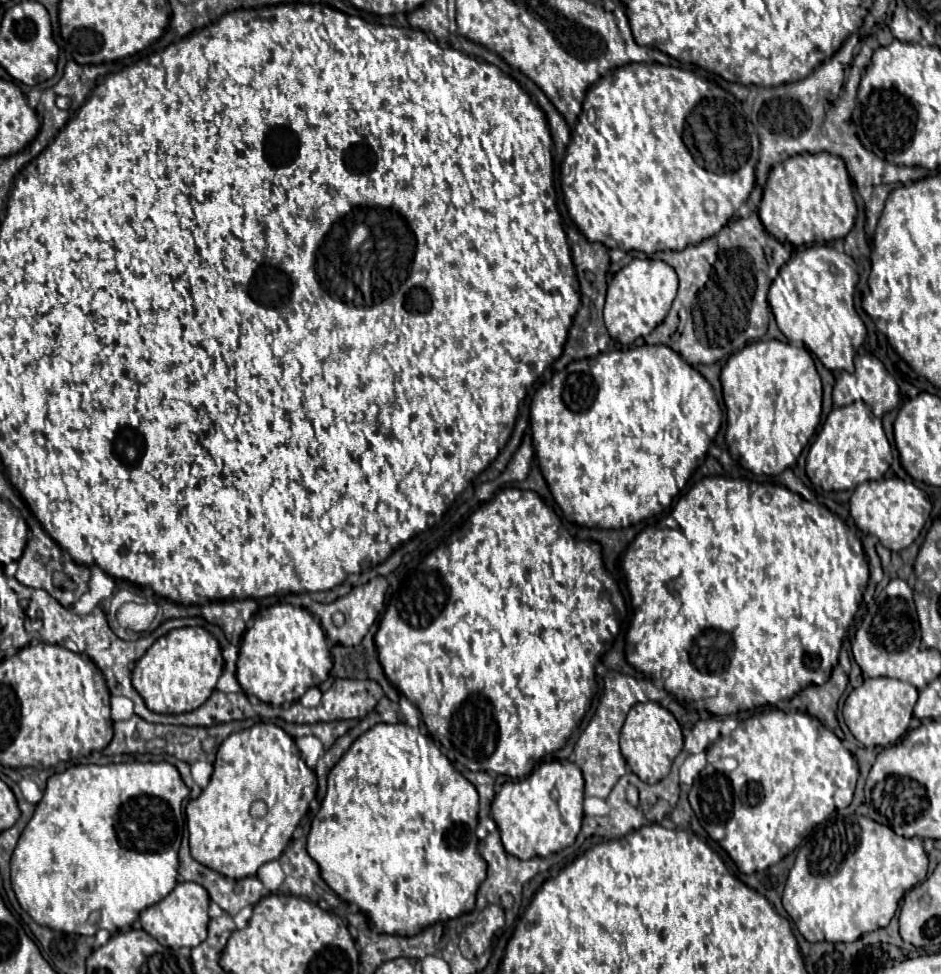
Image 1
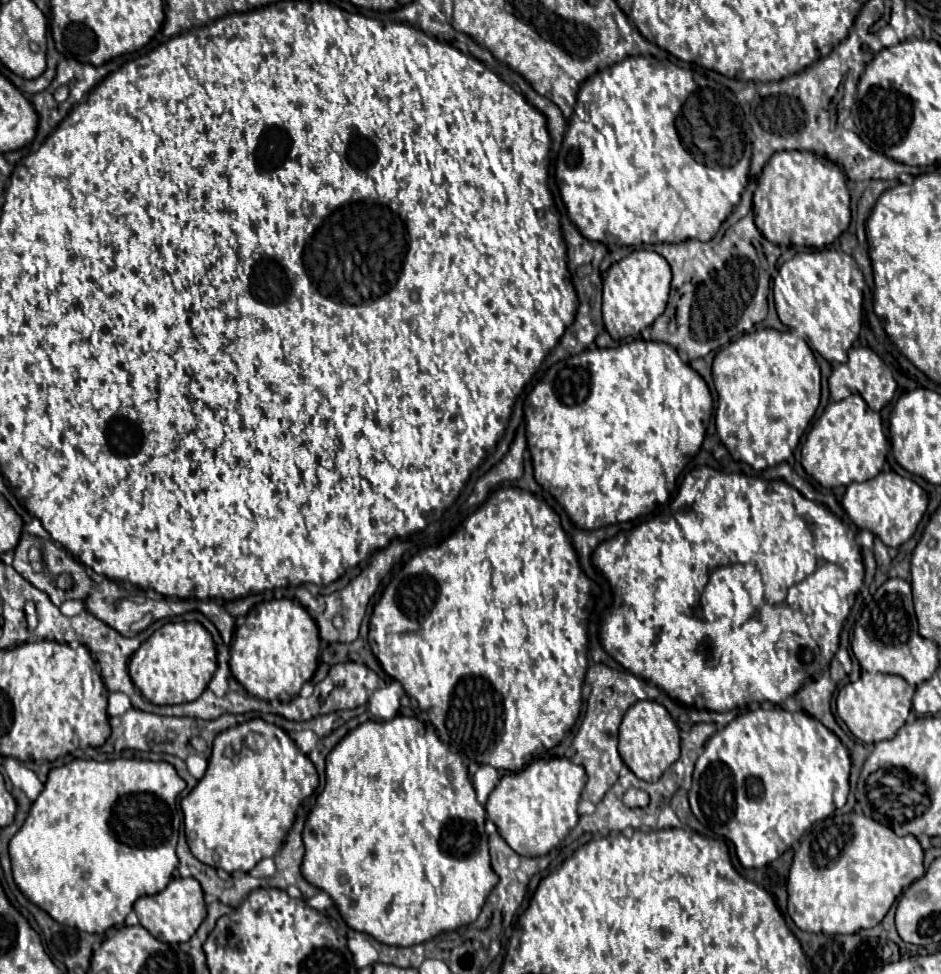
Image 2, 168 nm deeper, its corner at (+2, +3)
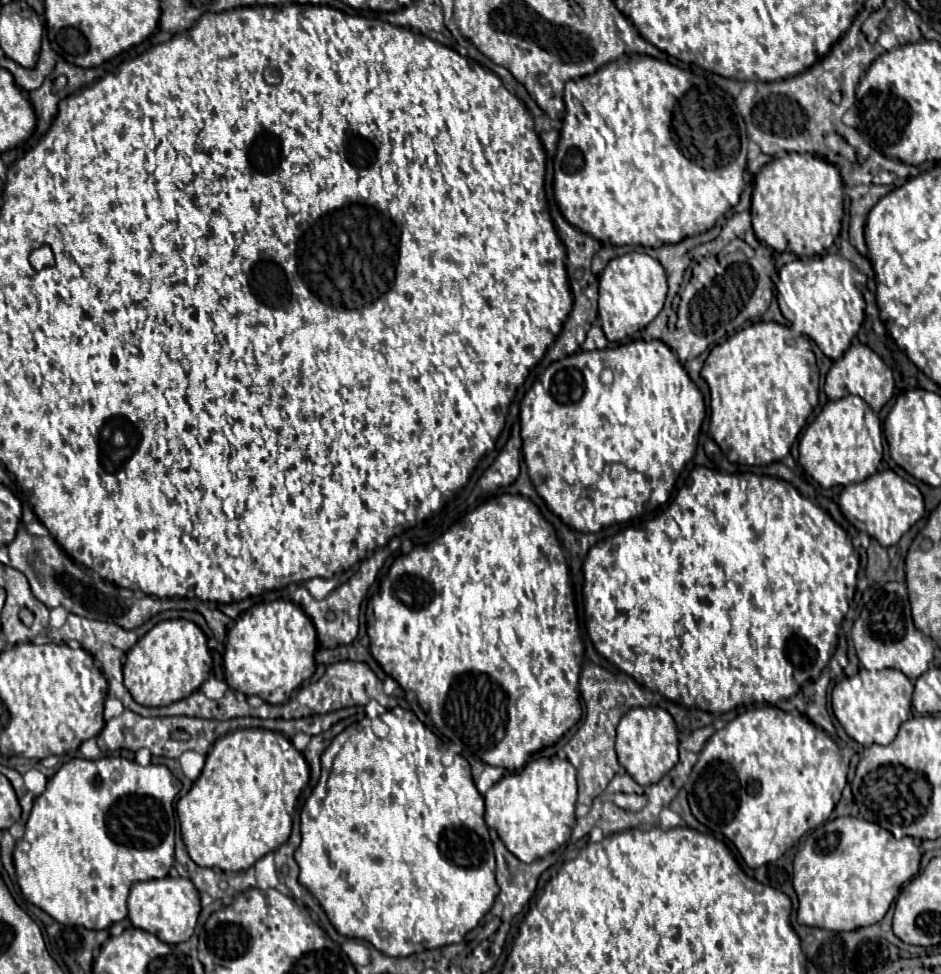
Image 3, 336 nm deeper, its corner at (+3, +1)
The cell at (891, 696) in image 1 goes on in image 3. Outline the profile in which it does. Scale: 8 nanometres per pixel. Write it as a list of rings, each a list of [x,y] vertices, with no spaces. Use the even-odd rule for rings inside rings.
[[[861,668],[857,676],[845,678],[835,684],[831,692],[833,714],[845,732],[857,740],[861,746],[871,744],[891,744],[897,736],[899,726],[909,718],[911,694],[915,680],[909,680],[899,670],[865,670]]]

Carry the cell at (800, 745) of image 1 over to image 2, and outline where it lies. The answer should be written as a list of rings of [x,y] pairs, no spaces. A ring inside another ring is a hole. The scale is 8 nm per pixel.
[[[779,705],[770,709],[760,707],[738,715],[706,742],[692,774],[692,788],[688,792],[690,808],[698,822],[734,842],[744,868],[762,868],[782,856],[816,820],[823,820],[846,804],[850,769],[847,748],[822,722],[805,711],[792,713]],[[778,774],[784,774],[782,782],[772,778]]]

